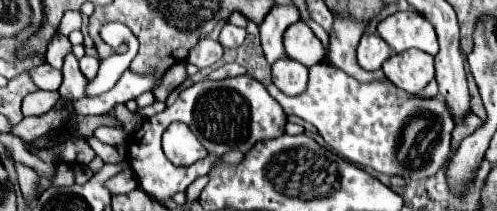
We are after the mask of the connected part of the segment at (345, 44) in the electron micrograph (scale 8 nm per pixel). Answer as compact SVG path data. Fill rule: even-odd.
M335 17L335 25L333 25L333 35L329 37L329 61L339 67L341 71L345 71L347 75L351 75L353 79L357 79L359 83L373 83L373 81L383 81L385 73L383 71L365 71L363 67L359 67L357 59L355 59L355 49L357 43L361 39L365 31L363 23L353 23L347 19L339 19Z

